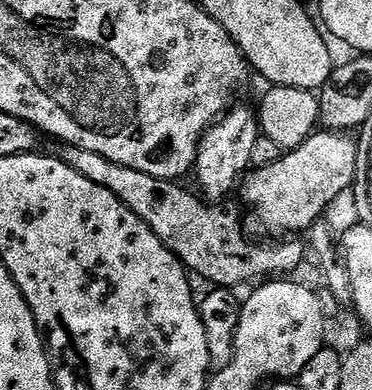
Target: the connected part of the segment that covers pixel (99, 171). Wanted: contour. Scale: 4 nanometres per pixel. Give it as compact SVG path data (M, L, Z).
M66 144L60 145L58 147L60 150L57 150L57 157L60 158L65 164L69 164L69 168L73 168L77 172L81 172L81 176L85 176L85 180L93 180L93 184L97 184L101 188L105 188L109 192L113 192L113 196L117 196L123 201L125 205L131 209L131 211L138 216L141 220L145 220L145 224L149 224L149 228L156 236L162 240L165 244L165 248L169 248L177 257L179 257L180 262L183 263L184 267L192 275L200 274L205 281L211 282L212 287L215 288L240 288L246 282L251 282L250 284L258 283L260 280L271 280L276 276L291 276L295 269L303 262L303 246L299 243L300 239L295 236L283 236L278 240L271 240L275 242L254 242L253 239L247 238L247 234L243 231L243 218L239 215L239 210L235 206L227 206L231 204L208 204L198 193L189 191L183 187L183 184L180 184L178 181L170 182L164 178L158 178L157 176L149 176L145 172L137 172L133 168L125 168L121 164L113 164L113 160L105 160L105 156L97 156L97 152L85 152L85 148L77 148L76 146L68 146Z

